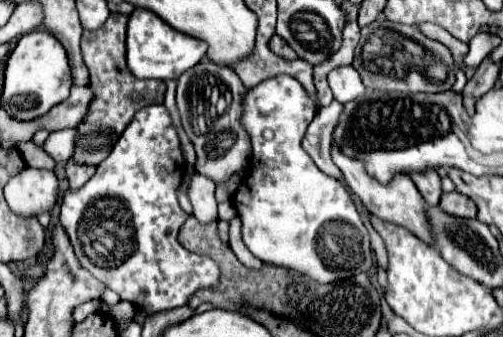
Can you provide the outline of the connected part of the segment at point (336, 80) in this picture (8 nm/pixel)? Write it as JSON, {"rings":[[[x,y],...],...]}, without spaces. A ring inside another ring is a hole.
{"rings":[[[352,65],[332,69],[328,73],[328,83],[330,83],[330,89],[334,93],[334,99],[340,103],[348,103],[364,93],[362,79]]]}

